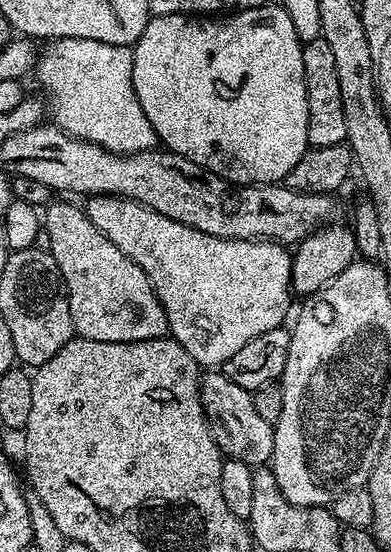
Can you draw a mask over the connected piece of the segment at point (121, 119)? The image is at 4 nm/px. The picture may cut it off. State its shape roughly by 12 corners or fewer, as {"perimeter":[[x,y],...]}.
{"perimeter":[[60,38],[36,75],[59,130],[113,154],[159,145],[131,47]]}

